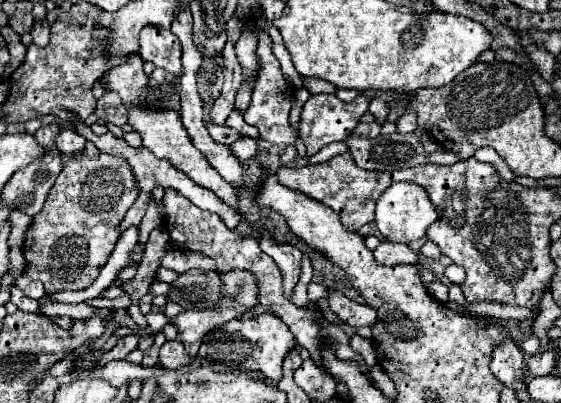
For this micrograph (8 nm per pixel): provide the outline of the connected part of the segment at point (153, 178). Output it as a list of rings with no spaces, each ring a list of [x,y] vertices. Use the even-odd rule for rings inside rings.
[[[75,118],[71,124],[73,124],[73,130],[75,130],[77,134],[85,136],[87,140],[91,140],[91,142],[99,148],[99,152],[109,152],[109,154],[113,154],[113,156],[119,156],[119,158],[127,160],[127,162],[131,164],[133,172],[135,172],[135,178],[137,178],[137,184],[139,184],[139,198],[135,200],[135,204],[129,208],[127,216],[123,218],[121,230],[125,230],[125,228],[129,228],[129,226],[137,226],[137,224],[141,222],[141,218],[143,218],[143,214],[145,214],[145,210],[147,210],[147,206],[149,206],[149,202],[151,202],[153,188],[157,188],[157,186],[161,186],[161,188],[175,188],[181,196],[189,198],[189,200],[191,200],[195,206],[199,206],[201,210],[207,210],[207,212],[217,214],[217,216],[225,222],[225,226],[227,226],[229,230],[235,230],[235,226],[237,226],[239,222],[243,222],[243,214],[241,214],[241,212],[237,212],[237,210],[231,208],[229,204],[221,202],[221,198],[217,198],[211,190],[205,190],[203,186],[195,184],[189,176],[185,176],[183,172],[179,172],[177,168],[173,168],[169,162],[153,156],[153,154],[151,154],[149,150],[145,150],[143,146],[141,146],[141,148],[133,148],[133,146],[129,146],[123,138],[117,138],[117,136],[113,136],[111,132],[105,132],[105,134],[97,136],[97,134],[91,130],[91,126],[87,126],[87,124],[85,124],[83,120],[79,120],[79,118]]]

